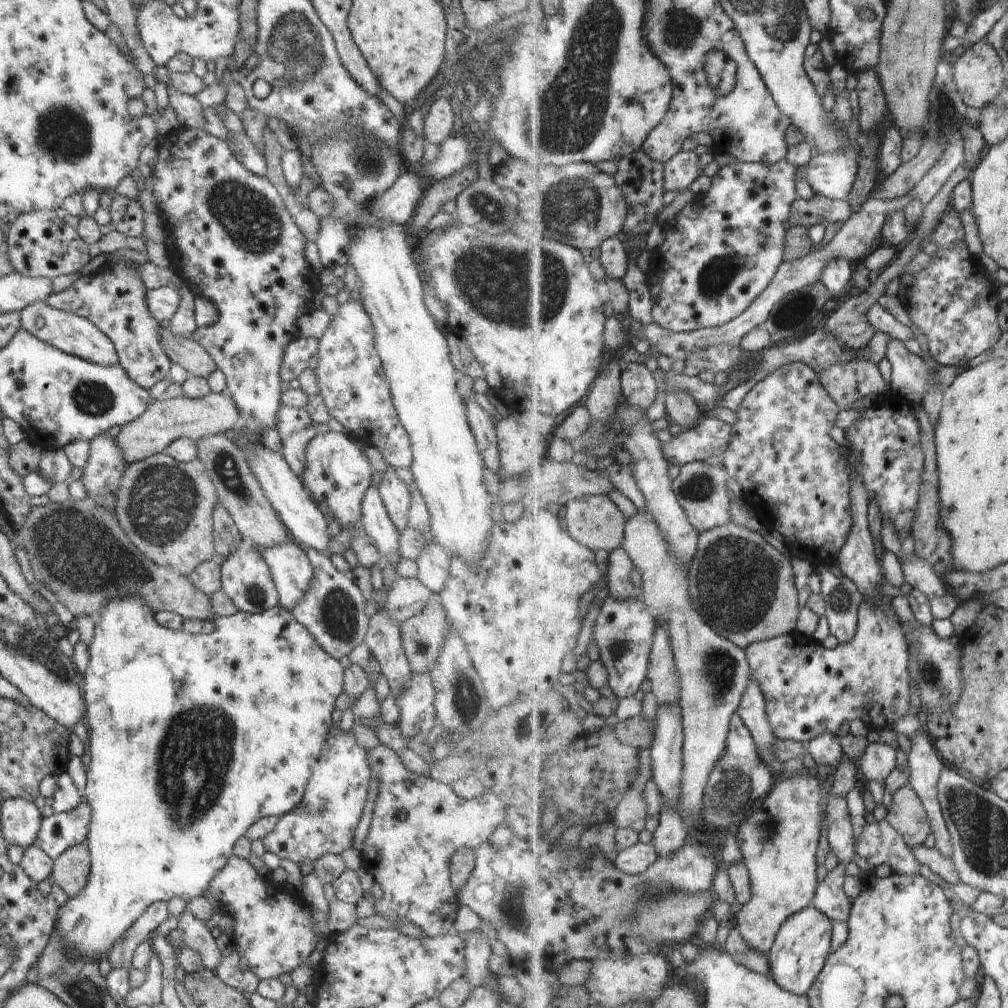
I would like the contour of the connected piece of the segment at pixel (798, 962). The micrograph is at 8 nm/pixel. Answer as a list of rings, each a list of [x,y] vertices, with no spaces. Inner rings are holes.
[[[808,907],[787,920],[770,952],[774,979],[778,984],[797,995],[808,995],[815,987],[832,951],[836,924],[819,908]]]

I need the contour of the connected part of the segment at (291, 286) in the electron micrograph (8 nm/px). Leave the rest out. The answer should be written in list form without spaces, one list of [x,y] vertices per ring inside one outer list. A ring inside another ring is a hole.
[[[178,126],[168,136],[163,136],[159,141],[157,160],[156,164],[152,167],[151,176],[152,182],[154,182],[153,193],[156,202],[158,202],[158,210],[163,217],[167,232],[170,232],[172,246],[176,248],[176,252],[180,254],[180,260],[182,260],[182,262],[174,262],[173,265],[177,270],[184,270],[182,274],[186,274],[186,277],[181,278],[184,286],[192,291],[195,297],[208,298],[214,304],[216,312],[218,312],[218,320],[214,324],[198,327],[191,334],[190,338],[200,344],[210,354],[210,358],[214,360],[218,372],[226,376],[226,393],[233,398],[237,409],[241,413],[240,417],[244,436],[248,436],[250,442],[260,444],[262,430],[264,428],[272,428],[272,426],[278,424],[281,391],[285,387],[280,378],[280,367],[282,366],[282,360],[284,360],[284,348],[288,346],[288,343],[292,343],[301,337],[300,329],[296,322],[300,316],[313,308],[313,296],[320,291],[321,287],[318,275],[314,273],[312,267],[309,267],[308,261],[306,260],[305,247],[308,240],[300,232],[300,228],[296,226],[296,222],[294,222],[290,212],[286,210],[282,196],[280,196],[274,184],[266,176],[258,176],[258,174],[254,174],[254,172],[250,172],[247,168],[244,168],[236,160],[234,153],[224,140],[210,135],[205,130]]]

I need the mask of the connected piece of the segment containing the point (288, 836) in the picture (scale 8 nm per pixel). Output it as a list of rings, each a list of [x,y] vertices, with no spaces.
[[[332,723],[332,728],[328,730],[328,738],[324,740],[324,746],[320,748],[318,758],[311,763],[312,776],[308,780],[308,786],[300,806],[288,814],[279,816],[280,820],[272,832],[262,838],[264,850],[276,854],[280,860],[292,860],[294,864],[308,864],[324,854],[340,855],[353,848],[354,831],[360,822],[360,816],[362,816],[366,804],[372,772],[370,772],[370,764],[368,764],[367,750],[356,744],[352,731],[342,732],[338,726],[339,723]]]

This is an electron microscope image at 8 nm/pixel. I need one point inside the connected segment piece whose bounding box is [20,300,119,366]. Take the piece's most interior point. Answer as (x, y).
(71, 334)

